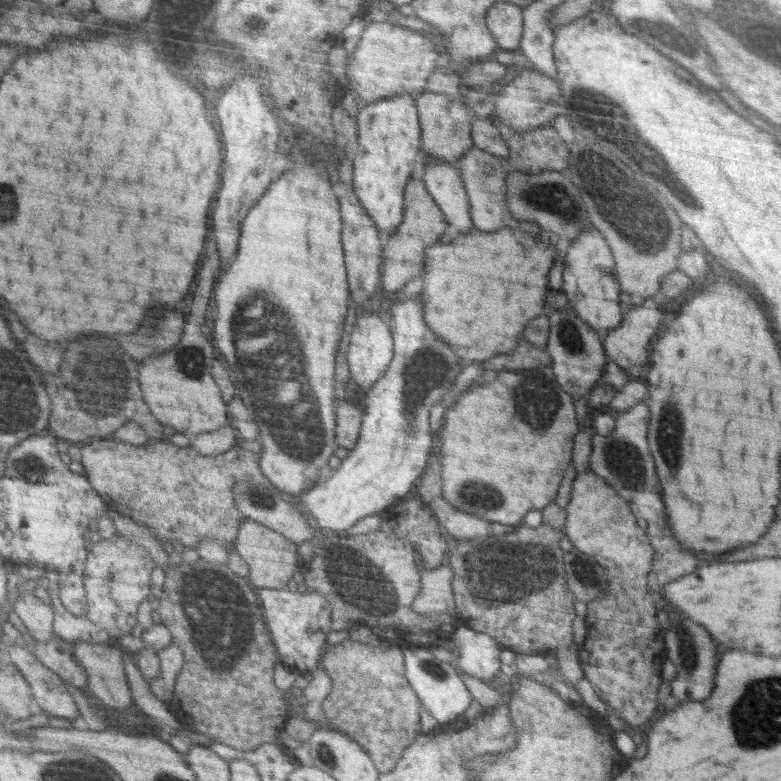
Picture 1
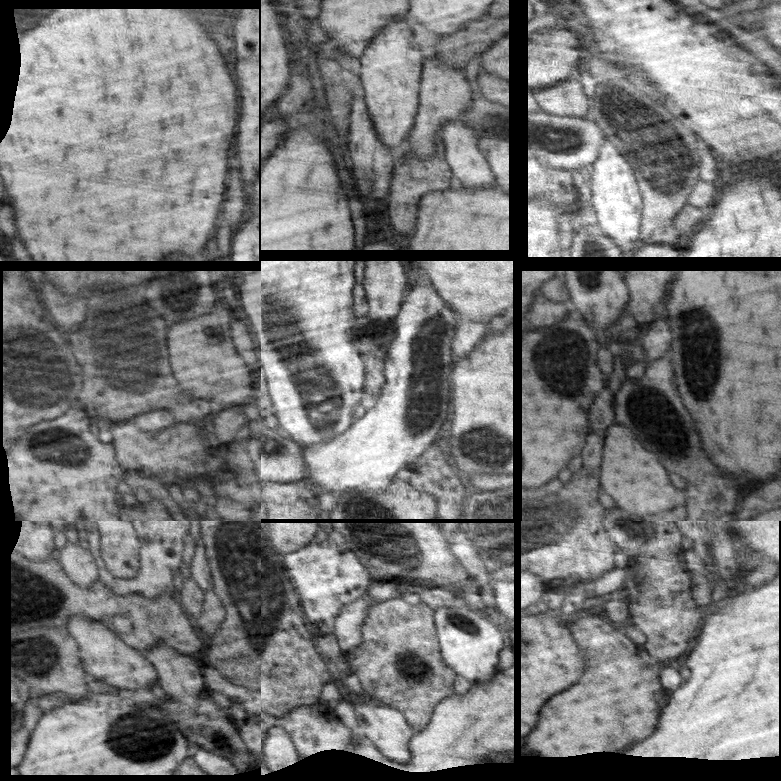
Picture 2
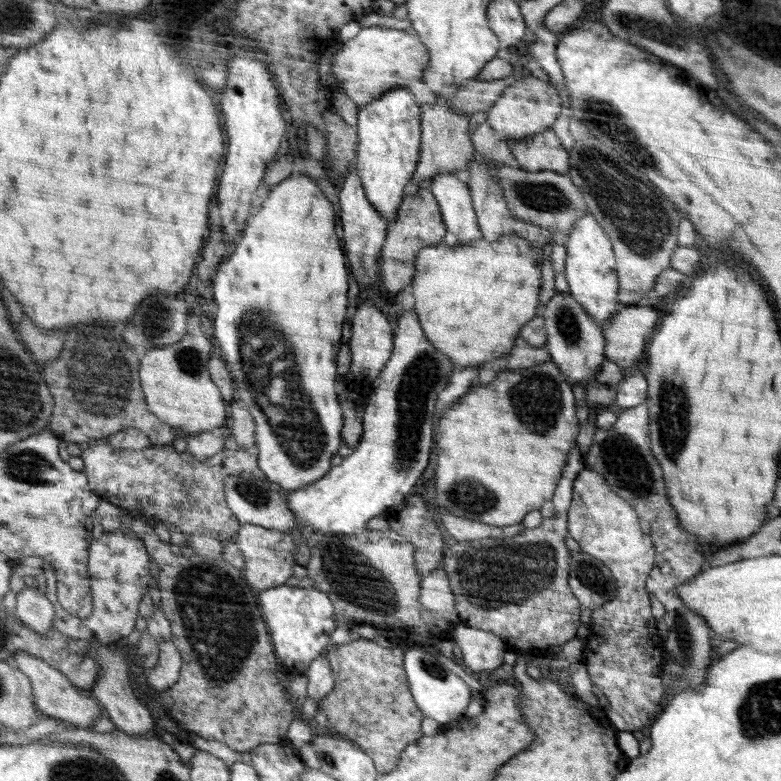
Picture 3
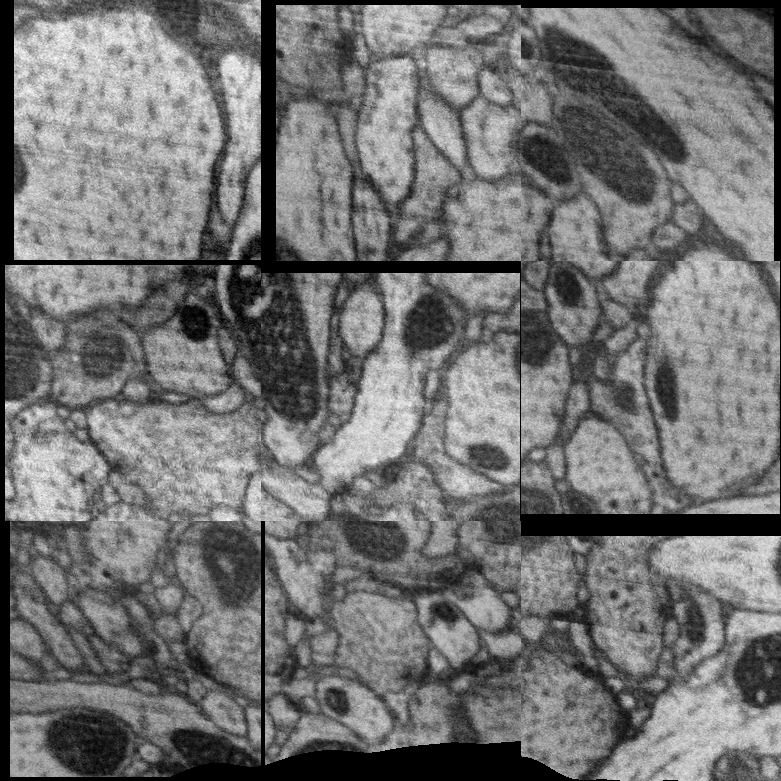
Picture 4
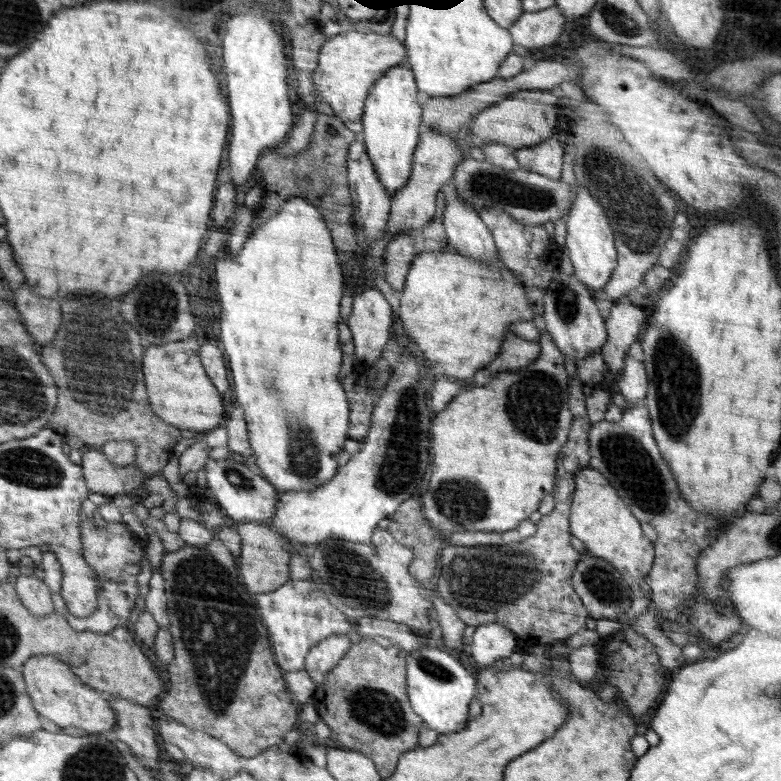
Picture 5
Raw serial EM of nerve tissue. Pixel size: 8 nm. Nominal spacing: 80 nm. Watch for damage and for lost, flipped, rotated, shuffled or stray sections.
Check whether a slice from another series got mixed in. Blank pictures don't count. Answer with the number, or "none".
none

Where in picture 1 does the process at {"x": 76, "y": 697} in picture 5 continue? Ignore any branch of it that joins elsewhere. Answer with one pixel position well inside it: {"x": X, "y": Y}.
{"x": 50, "y": 693}

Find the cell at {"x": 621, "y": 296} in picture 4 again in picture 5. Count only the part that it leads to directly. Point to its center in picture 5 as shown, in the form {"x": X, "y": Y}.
{"x": 625, "y": 324}

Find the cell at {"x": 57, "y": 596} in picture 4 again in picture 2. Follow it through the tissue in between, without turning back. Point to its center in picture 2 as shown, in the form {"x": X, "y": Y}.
{"x": 79, "y": 564}

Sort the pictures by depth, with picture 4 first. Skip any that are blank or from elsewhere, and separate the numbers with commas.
4, 1, 3, 2, 5

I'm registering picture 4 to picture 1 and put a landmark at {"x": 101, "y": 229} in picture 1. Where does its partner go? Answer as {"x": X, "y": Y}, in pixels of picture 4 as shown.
{"x": 108, "y": 186}

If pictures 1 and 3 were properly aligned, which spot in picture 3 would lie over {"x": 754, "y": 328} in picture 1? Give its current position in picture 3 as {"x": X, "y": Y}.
{"x": 754, "y": 328}

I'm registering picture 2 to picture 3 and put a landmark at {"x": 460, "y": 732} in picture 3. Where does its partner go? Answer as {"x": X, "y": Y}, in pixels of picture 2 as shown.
{"x": 492, "y": 685}

